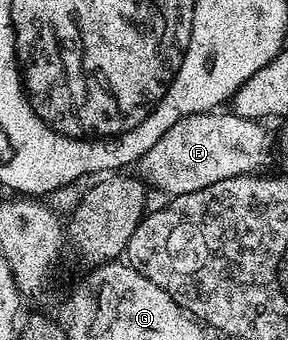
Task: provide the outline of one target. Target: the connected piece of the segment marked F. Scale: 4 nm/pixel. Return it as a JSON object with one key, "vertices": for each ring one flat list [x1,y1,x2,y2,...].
{"vertices":[[233,110,197,112,185,116,137,161,137,175,151,189,159,188,175,197,192,190,204,190,204,186,224,182,224,178,257,173,270,152,270,136,266,133,266,126,257,120,237,116]]}

